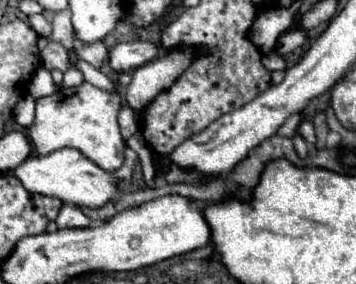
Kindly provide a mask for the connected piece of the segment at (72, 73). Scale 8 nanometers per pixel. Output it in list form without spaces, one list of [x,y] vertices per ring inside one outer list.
[[[71,66],[67,72],[65,72],[65,76],[63,76],[63,84],[65,86],[79,86],[83,82],[83,74],[81,74],[81,70],[77,70],[75,66]]]

